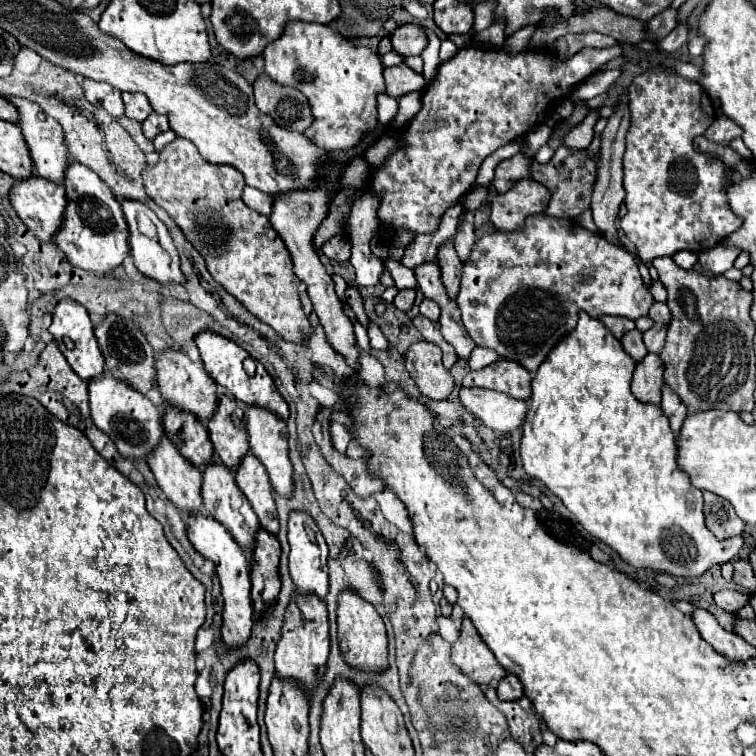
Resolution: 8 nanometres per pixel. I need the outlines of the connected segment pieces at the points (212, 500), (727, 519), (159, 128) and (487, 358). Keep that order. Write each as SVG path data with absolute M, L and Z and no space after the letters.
M212 460L210 464L206 464L204 468L204 474L202 474L202 504L204 504L204 510L216 518L218 522L222 522L230 534L238 540L238 544L244 548L244 550L252 550L252 544L254 544L254 534L260 526L258 522L258 516L254 514L248 498L242 494L242 490L236 486L236 480L234 480L234 472L228 470L226 466L222 466L222 462L218 460Z
M704 492L704 516L716 538L732 538L744 530L744 522L734 514L730 502L710 492Z
M150 114L146 118L146 122L142 122L142 132L146 138L156 138L160 132L166 132L170 126L168 126L168 118L162 116L162 114Z
M476 348L474 350L474 354L470 356L470 368L472 370L478 370L478 368L482 368L482 366L488 366L488 364L492 364L492 362L498 362L500 360L500 356L496 354L496 352L492 352L492 350L488 350L488 348Z

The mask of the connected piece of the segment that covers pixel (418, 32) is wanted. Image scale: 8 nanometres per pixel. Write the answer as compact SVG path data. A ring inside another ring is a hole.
M404 24L398 26L392 34L390 34L394 52L398 52L400 56L418 56L426 44L428 44L428 36L426 32L418 26L418 24Z

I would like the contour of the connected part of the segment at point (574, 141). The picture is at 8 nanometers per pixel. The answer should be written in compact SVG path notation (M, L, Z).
M598 112L588 114L584 122L580 122L576 128L572 128L564 136L562 144L570 150L586 150L588 144L592 142L592 122L596 122L596 120L598 120Z

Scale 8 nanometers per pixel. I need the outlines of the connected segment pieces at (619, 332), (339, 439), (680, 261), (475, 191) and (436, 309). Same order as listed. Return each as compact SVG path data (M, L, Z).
M600 316L600 322L620 340L626 332L630 332L634 328L634 322L628 318L620 318L620 316Z
M332 422L330 424L330 436L332 436L332 442L334 442L334 448L338 452L346 452L346 446L348 442L352 440L348 428L344 424L338 424L338 422Z
M680 250L680 252L674 252L674 254L672 254L672 260L674 260L678 266L682 266L682 268L690 270L690 268L694 268L694 266L696 266L696 262L698 262L698 256L696 256L694 252Z
M478 186L478 188L472 188L466 196L464 196L464 208L470 208L470 210L476 210L476 208L480 208L480 204L486 200L486 196L488 196L488 190L486 188L482 188L482 186Z
M424 298L424 300L420 302L420 314L436 322L436 320L440 318L440 306L438 306L436 302L432 302L432 300L426 300L426 298Z

